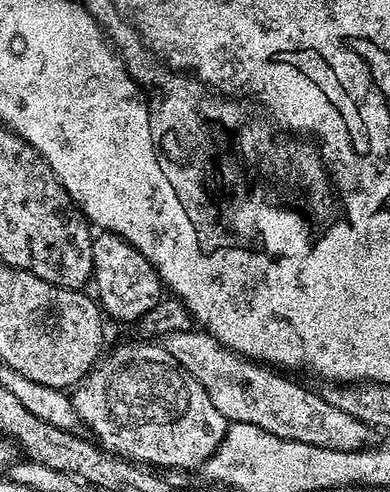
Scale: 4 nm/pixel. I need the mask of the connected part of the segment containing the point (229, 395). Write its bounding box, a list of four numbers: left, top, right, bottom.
[162,330,373,452]

